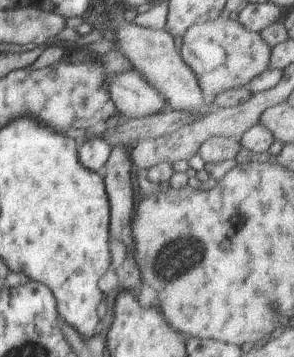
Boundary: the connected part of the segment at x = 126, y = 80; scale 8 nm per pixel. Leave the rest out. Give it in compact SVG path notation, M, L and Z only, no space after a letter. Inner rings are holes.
M136 70L107 77L107 85L117 112L125 119L141 119L160 113L165 105L162 94L151 87Z

